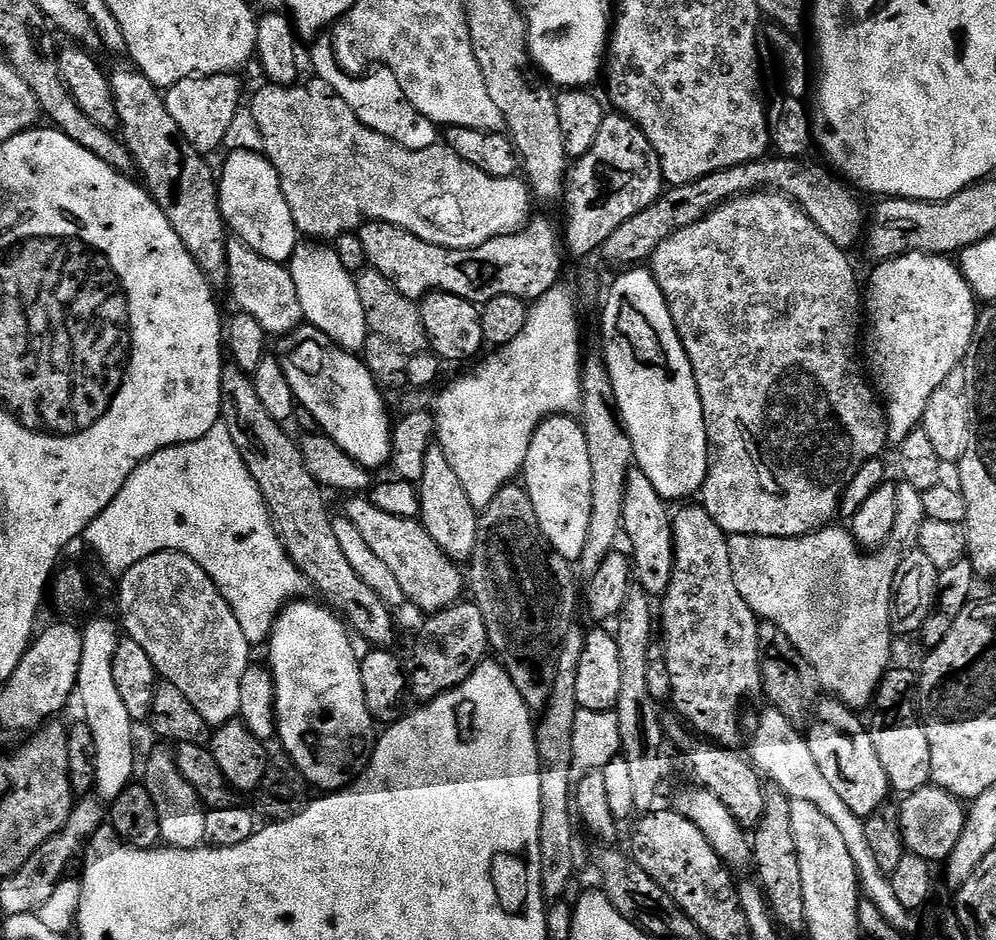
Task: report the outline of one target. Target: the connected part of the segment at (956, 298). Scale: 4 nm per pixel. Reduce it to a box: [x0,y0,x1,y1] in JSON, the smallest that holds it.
[866,252,978,442]

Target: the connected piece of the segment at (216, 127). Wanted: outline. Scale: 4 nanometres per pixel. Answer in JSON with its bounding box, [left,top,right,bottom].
[164,74,240,152]

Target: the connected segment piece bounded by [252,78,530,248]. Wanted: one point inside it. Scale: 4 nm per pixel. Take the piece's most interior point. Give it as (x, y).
(337, 175)

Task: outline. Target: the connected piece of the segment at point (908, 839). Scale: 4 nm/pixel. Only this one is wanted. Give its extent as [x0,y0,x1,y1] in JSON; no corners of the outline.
[898,786,966,862]

